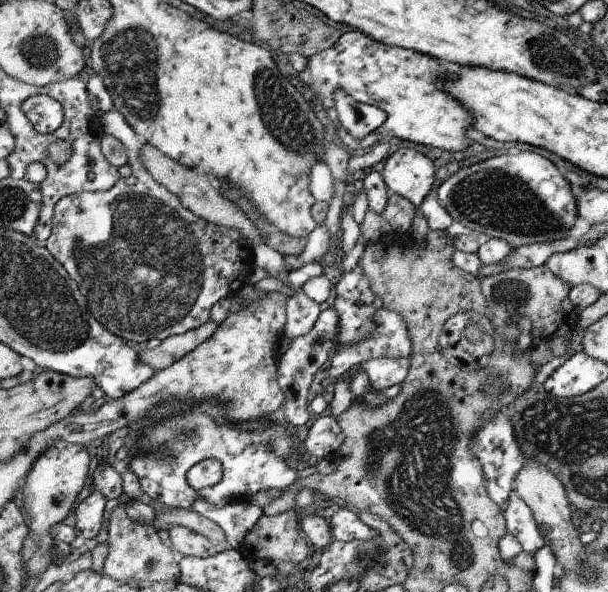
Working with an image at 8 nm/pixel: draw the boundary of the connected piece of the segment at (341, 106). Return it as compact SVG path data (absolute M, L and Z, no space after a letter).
M334 89L332 97L334 97L334 105L342 127L357 141L374 133L386 121L385 111L375 105L354 99L342 89L338 91Z

